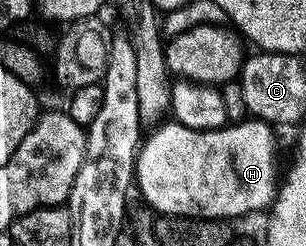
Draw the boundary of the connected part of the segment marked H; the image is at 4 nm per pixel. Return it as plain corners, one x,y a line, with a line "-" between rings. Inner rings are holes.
173,119
159,124
159,129
154,129
150,134
145,134
137,151
137,160
134,162
134,172
136,174
136,189
142,192
142,197
155,209
155,214
167,217
200,217
203,219
231,219
230,217
242,217
245,213
258,213
269,210
274,203
274,198
278,195
280,184
280,169
278,173
278,141
274,138
275,130
265,121
257,119
242,119
237,123
227,123
221,129
193,129
184,127

